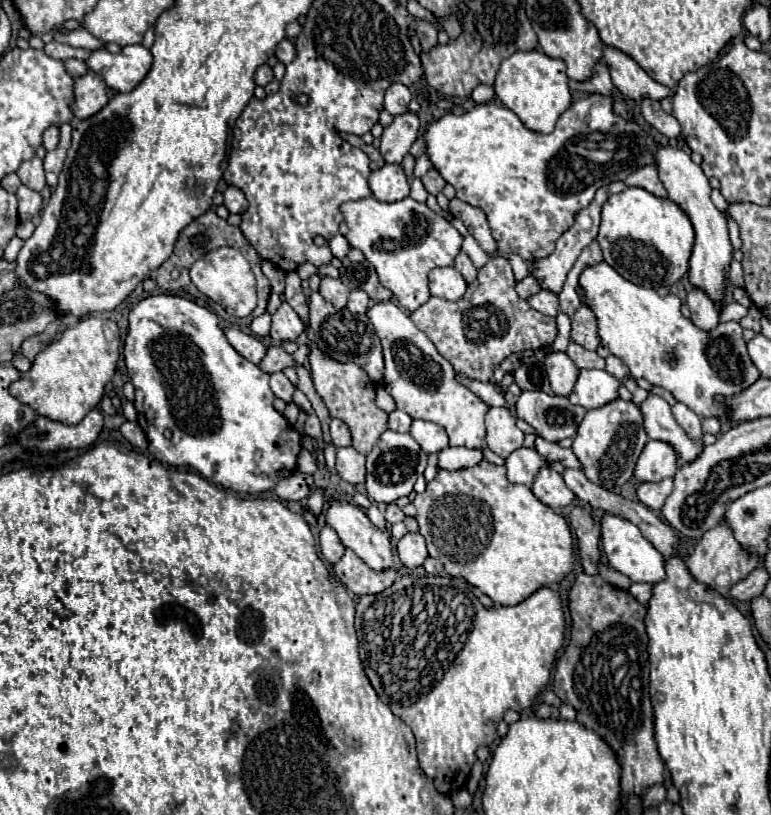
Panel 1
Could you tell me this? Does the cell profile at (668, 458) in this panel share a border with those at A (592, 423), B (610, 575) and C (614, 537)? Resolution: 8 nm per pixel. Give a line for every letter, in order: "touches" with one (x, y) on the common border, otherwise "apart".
A: touches (638, 458)
B: apart
C: apart

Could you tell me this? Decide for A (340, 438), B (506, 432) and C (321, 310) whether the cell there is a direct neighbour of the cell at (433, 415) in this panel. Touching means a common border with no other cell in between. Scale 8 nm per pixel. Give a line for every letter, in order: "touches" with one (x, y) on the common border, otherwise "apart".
A: apart
B: touches (485, 426)
C: touches (380, 345)

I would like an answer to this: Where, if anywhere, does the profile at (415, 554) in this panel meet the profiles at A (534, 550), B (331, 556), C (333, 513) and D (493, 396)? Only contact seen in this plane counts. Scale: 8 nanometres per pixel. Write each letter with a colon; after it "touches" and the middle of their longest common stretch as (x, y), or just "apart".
A: touches (425, 542)
B: apart
C: touches (394, 551)
D: apart

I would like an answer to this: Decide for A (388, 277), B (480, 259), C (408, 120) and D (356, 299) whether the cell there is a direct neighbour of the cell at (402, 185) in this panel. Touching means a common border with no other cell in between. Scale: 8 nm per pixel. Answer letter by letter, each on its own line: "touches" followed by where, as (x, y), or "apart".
A: touches (388, 202)
B: apart
C: touches (393, 163)
D: apart

